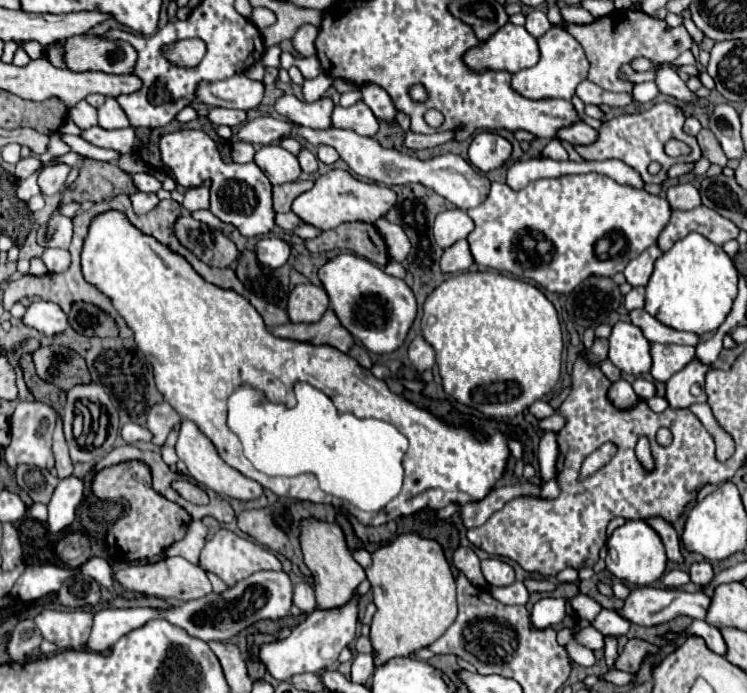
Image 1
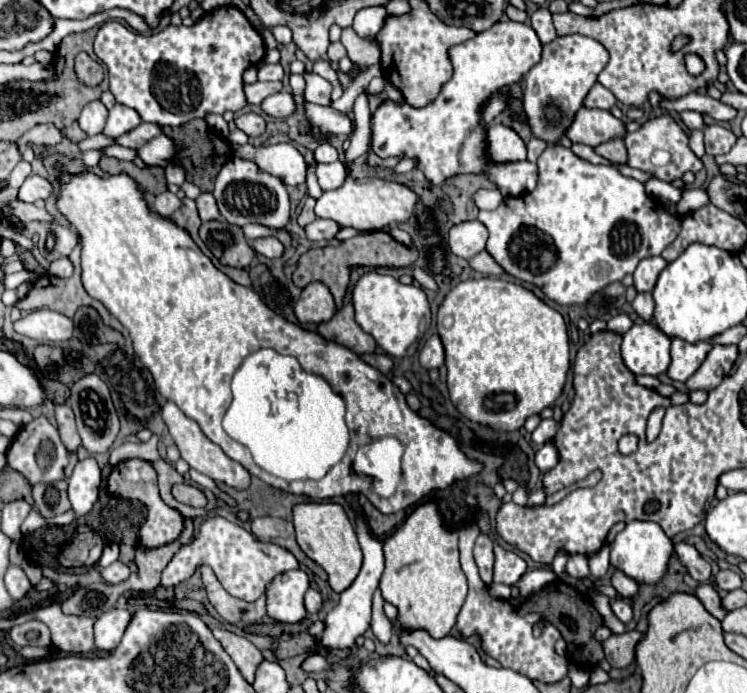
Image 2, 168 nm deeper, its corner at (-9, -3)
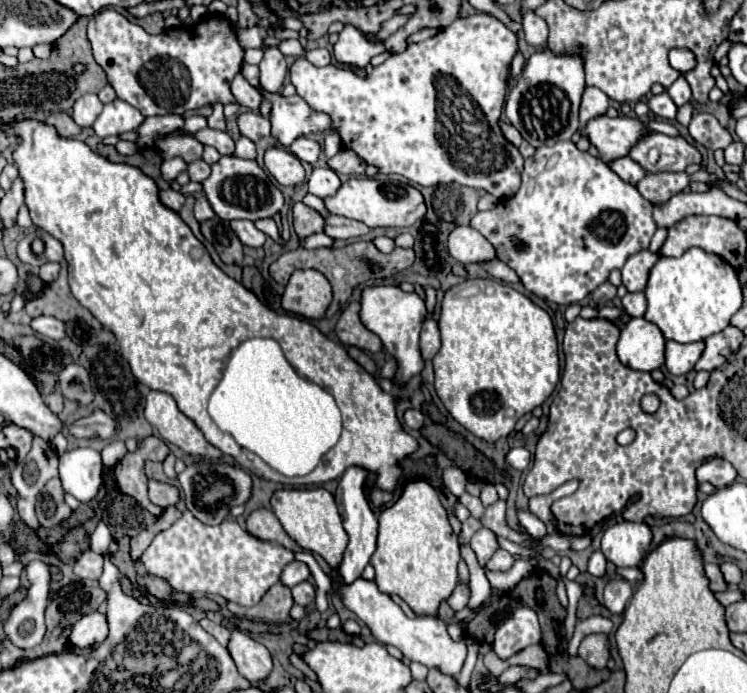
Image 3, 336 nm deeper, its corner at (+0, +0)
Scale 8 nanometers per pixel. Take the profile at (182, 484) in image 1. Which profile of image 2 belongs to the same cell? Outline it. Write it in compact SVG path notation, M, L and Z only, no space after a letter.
M175 484L173 486L173 496L187 506L195 506L195 508L205 508L207 506L205 494L191 484Z

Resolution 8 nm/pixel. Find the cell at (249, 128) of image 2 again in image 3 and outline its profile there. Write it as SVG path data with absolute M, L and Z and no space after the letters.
M254 111L242 113L238 117L238 127L240 127L240 133L250 141L258 141L260 137L270 135L270 121Z

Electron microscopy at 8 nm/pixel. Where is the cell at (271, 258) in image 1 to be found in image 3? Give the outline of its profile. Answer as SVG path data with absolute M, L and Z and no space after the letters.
M232 219L230 221L230 227L232 227L232 231L238 235L238 239L244 245L262 247L264 241L266 241L266 235L260 229L256 229L254 221L248 221L248 219Z

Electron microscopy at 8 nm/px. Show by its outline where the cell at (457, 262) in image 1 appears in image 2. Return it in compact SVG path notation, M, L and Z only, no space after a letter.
M481 250L473 258L469 258L469 266L485 276L501 276L503 274L503 268L491 258L491 254L487 250Z

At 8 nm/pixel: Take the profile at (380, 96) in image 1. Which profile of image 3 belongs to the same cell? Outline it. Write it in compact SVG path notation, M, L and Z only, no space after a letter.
M346 25L340 33L340 39L338 43L334 45L334 57L340 61L340 63L348 63L348 65L356 65L356 67L366 67L368 61L382 53L384 51L384 45L372 45L364 39L364 35L352 27L352 25Z

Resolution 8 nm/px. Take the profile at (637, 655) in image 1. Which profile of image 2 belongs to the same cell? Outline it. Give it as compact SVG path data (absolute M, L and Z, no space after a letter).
M637 630L633 632L625 632L621 636L609 636L603 642L603 652L607 662L613 668L627 668L629 664L635 662L635 648L637 642L641 642L643 634L639 634Z

